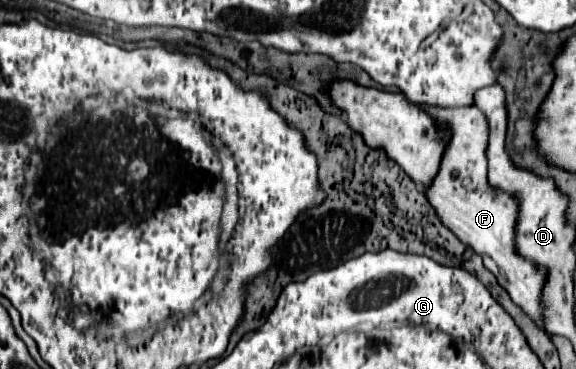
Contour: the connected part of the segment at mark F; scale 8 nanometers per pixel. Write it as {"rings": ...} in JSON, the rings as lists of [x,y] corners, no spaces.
{"rings":[[[419,105],[429,117],[437,121],[437,125],[449,127],[449,141],[445,145],[441,167],[433,181],[423,189],[427,201],[435,209],[439,221],[453,231],[465,245],[469,245],[475,253],[483,257],[485,267],[497,277],[499,285],[507,289],[511,299],[529,313],[543,327],[541,321],[541,289],[545,271],[523,257],[517,257],[513,249],[513,221],[517,219],[517,201],[507,193],[489,187],[487,181],[487,161],[485,161],[485,145],[487,145],[487,125],[485,115],[477,107],[437,107],[437,105]]]}

